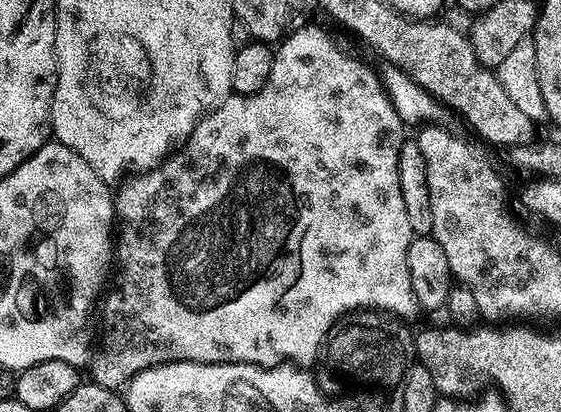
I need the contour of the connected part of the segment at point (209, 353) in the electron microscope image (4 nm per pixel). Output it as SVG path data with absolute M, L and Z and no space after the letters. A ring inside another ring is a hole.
M301 26L285 35L283 41L276 47L271 64L271 76L267 84L257 94L235 94L229 95L229 99L223 105L217 106L209 111L197 126L189 134L184 143L185 148L178 149L169 158L161 163L156 170L148 170L132 179L126 190L116 193L115 214L119 219L119 233L115 238L115 260L121 266L121 276L117 290L113 294L106 293L99 314L105 321L105 331L99 334L99 349L91 358L92 381L98 382L100 386L106 386L109 390L120 391L136 374L143 372L152 366L162 366L165 362L246 362L252 366L279 366L282 364L296 364L302 368L312 367L312 362L318 361L322 353L325 340L330 330L337 325L339 319L345 316L348 310L361 310L364 306L370 306L373 310L390 310L390 315L409 314L418 309L417 297L411 288L411 272L407 272L407 248L411 248L414 240L414 232L411 224L407 221L407 212L403 205L403 192L399 192L399 152L402 142L406 141L406 127L389 99L389 93L385 90L385 84L381 81L380 73L372 70L365 62L360 62L353 54L348 54L327 31L321 26ZM173 282L181 282L181 294Z

